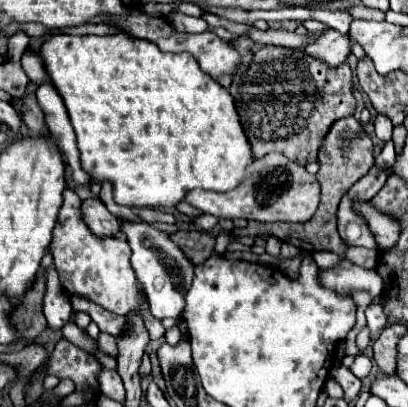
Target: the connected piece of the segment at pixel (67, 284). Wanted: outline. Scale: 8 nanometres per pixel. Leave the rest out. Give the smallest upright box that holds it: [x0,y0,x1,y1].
[47,188,165,340]

